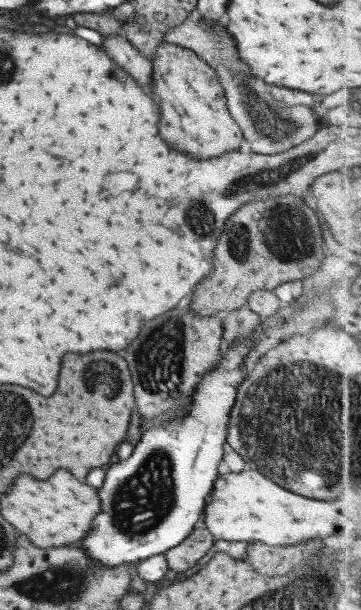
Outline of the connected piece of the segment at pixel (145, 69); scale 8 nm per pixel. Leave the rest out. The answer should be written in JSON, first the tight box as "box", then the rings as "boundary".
{"box":[103,36,243,158],"boundary":[[[103,36],[103,49],[122,69],[146,91],[160,101],[160,135],[170,147],[196,157],[218,158],[229,151],[239,150],[243,140],[242,130],[232,119],[227,108],[226,94],[217,73],[195,51],[168,43],[160,44],[153,59],[144,57],[124,36]]]}

